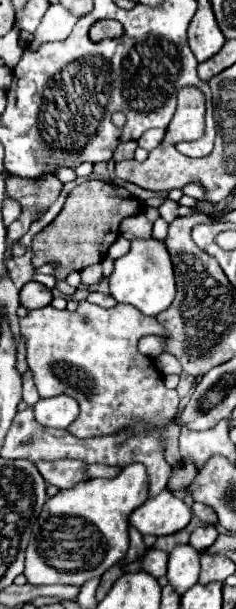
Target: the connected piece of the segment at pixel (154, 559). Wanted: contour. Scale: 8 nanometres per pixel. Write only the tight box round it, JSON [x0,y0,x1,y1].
[142,548,168,578]

